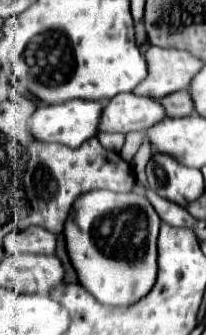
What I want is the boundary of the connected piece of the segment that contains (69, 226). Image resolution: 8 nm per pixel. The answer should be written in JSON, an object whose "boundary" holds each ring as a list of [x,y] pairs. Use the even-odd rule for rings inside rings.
{"boundary":[[[92,190],[82,194],[64,226],[68,254],[80,284],[108,306],[130,306],[140,302],[156,282],[156,240],[160,218],[142,194],[116,194]]]}

